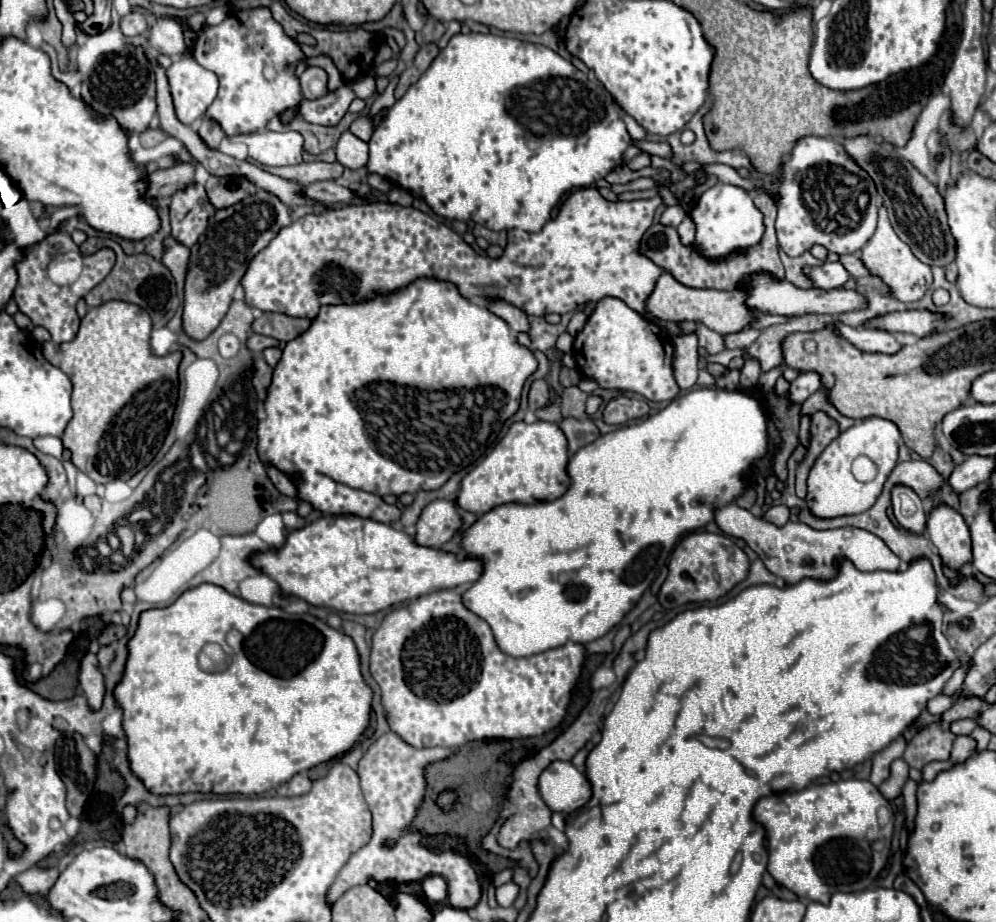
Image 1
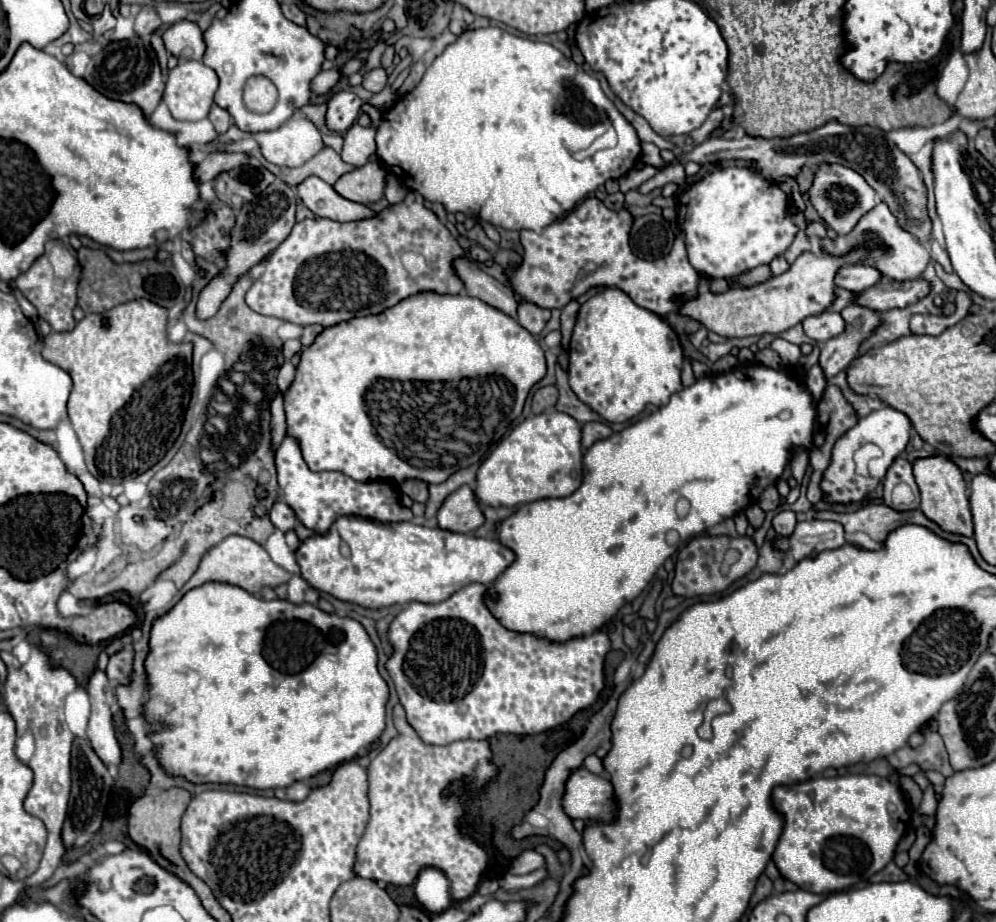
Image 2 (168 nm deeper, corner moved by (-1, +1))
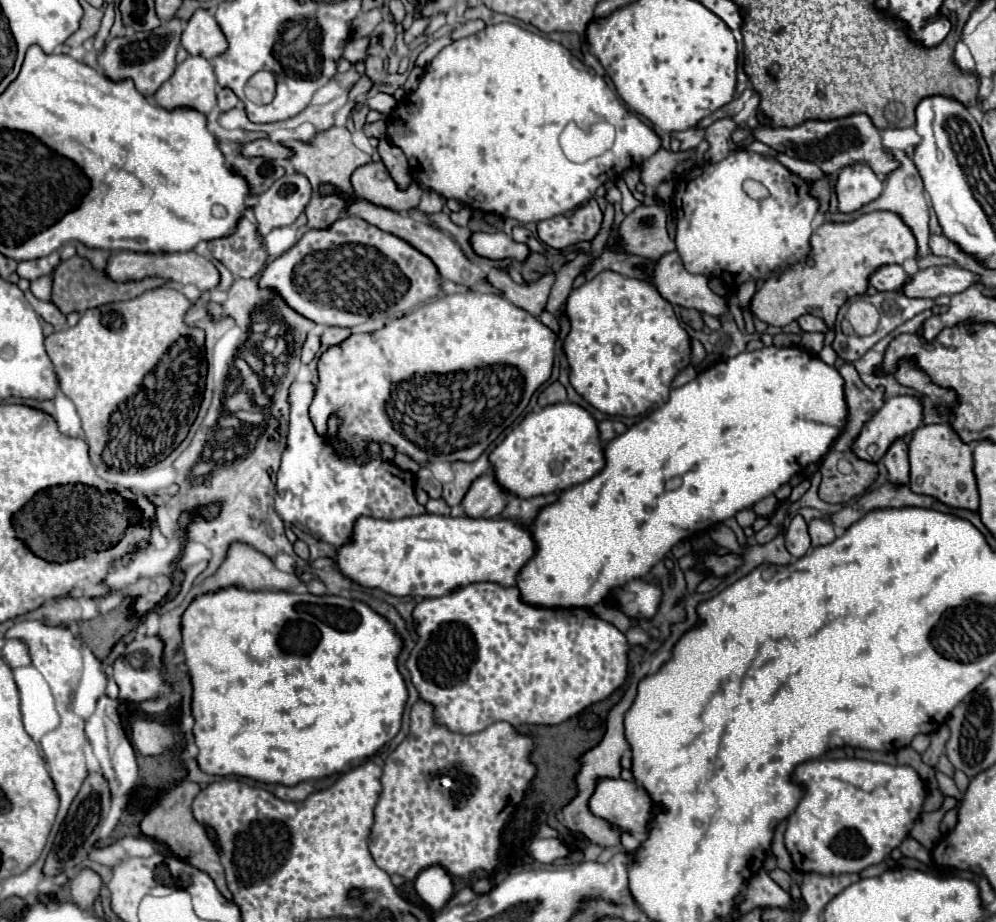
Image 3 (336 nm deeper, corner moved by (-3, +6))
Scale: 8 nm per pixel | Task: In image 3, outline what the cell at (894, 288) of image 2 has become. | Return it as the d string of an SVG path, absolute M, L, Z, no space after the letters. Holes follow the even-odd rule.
M955 265L929 267L921 269L913 275L913 281L901 289L901 293L909 293L909 297L939 297L939 295L955 295L965 291L969 285L975 285L977 275Z

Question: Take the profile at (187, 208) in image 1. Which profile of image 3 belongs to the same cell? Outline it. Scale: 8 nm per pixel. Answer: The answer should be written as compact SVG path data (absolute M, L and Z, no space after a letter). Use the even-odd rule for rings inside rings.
M245 217L237 221L237 229L229 237L207 241L207 247L235 277L255 277L267 259L265 239L257 235L255 225Z

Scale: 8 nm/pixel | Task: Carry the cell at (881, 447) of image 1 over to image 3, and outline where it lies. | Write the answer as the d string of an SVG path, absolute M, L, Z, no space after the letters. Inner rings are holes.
M909 395L889 397L885 399L883 407L863 425L851 449L859 459L875 461L875 457L869 459L865 451L867 445L877 443L879 455L883 457L885 449L889 449L889 445L893 445L897 437L911 435L921 425L921 419L923 419L923 413L921 413L921 403L917 397L909 397Z

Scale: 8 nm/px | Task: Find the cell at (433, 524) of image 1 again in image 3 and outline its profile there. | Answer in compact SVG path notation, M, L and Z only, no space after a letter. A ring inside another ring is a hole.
M491 473L477 477L461 501L465 515L479 519L493 519L501 515L505 505L507 505L505 491L497 485Z

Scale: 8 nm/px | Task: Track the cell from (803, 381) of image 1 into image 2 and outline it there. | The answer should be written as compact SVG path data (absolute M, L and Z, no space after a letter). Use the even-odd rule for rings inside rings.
M857 304L847 306L841 312L841 316L847 322L847 330L843 334L827 340L821 350L821 356L819 356L819 364L825 370L827 378L845 370L857 358L857 352L859 352L859 346L863 344L863 340L869 338L871 332L881 326L879 312L875 312L871 308L857 306ZM855 316L863 318L863 324L859 328L855 326L855 320L853 320Z

